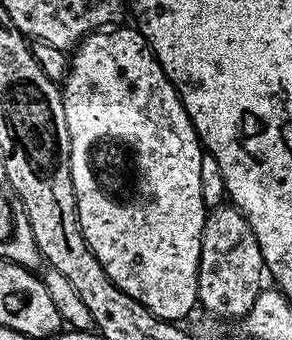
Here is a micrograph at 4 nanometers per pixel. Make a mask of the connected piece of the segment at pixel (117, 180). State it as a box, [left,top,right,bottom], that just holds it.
[62,28,208,323]

